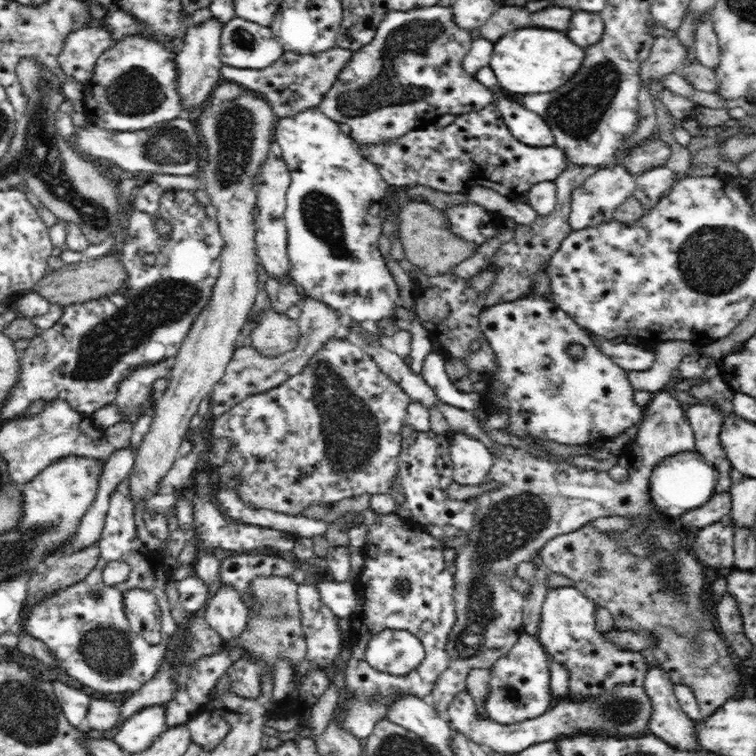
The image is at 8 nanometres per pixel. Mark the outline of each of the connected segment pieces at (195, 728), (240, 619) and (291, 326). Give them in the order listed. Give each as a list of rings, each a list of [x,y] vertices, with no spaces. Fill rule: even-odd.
[[[199,713],[187,723],[194,743],[204,750],[216,748],[230,734],[230,724],[217,713]]]
[[[224,585],[213,590],[203,615],[208,626],[215,633],[222,635],[225,642],[230,642],[248,626],[248,607],[240,600],[239,592]]]
[[[260,261],[260,294],[256,296],[256,306],[252,307],[249,318],[260,312],[266,316],[252,329],[248,338],[254,350],[260,351],[262,355],[276,356],[289,353],[298,346],[299,325],[285,314],[272,312],[270,295],[265,285],[269,278],[269,272]]]

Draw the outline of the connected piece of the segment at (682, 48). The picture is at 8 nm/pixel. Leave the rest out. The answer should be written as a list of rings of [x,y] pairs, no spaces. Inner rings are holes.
[[[656,37],[653,40],[651,52],[642,62],[642,72],[640,77],[644,83],[646,80],[656,77],[656,80],[661,80],[661,77],[670,72],[677,72],[680,66],[690,59],[690,52],[685,44],[676,37]]]

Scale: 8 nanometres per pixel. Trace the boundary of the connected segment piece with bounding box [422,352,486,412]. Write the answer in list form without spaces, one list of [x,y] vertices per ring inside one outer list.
[[[431,352],[426,356],[422,366],[422,377],[434,389],[436,395],[445,403],[472,412],[475,408],[482,406],[482,396],[480,391],[462,392],[458,390],[452,379],[444,371],[444,363],[447,357],[439,352]]]

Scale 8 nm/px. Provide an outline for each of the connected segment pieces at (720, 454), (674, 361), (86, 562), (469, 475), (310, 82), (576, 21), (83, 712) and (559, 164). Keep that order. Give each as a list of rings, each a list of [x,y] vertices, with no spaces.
[[[706,403],[685,406],[684,411],[694,429],[697,452],[702,453],[708,464],[714,465],[718,469],[719,479],[715,492],[729,492],[731,485],[729,470],[732,468],[732,464],[725,456],[720,440],[724,413],[718,407]]]
[[[668,340],[657,343],[654,364],[648,370],[629,371],[628,381],[635,391],[645,390],[654,394],[670,382],[672,372],[679,368],[682,358],[698,352],[699,344],[688,341]]]
[[[94,543],[84,550],[51,558],[44,570],[30,576],[27,584],[27,598],[21,614],[27,613],[34,603],[40,603],[54,591],[80,582],[97,565],[99,556],[99,545]]]
[[[466,431],[447,434],[453,480],[458,484],[481,484],[493,463],[493,454],[480,439]]]
[[[340,47],[322,53],[300,54],[284,51],[282,56],[262,70],[234,68],[228,64],[221,66],[222,81],[238,84],[244,89],[258,91],[270,103],[275,115],[280,117],[295,115],[311,106],[317,106],[324,94],[334,86],[338,74],[351,60],[354,51]]]
[[[575,9],[568,23],[568,38],[572,42],[584,48],[593,45],[600,40],[603,33],[603,20],[600,13]]]
[[[54,682],[54,693],[60,707],[64,711],[64,716],[71,726],[85,726],[85,719],[89,714],[90,696],[78,688],[66,686],[62,682]]]
[[[490,103],[482,110],[455,115],[452,123],[446,127],[429,126],[427,128],[415,128],[408,134],[401,135],[389,143],[358,143],[361,156],[372,162],[390,186],[430,186],[438,192],[460,192],[474,187],[492,188],[497,194],[504,197],[512,194],[529,192],[534,185],[542,182],[554,181],[568,168],[567,156],[556,145],[535,147],[525,145],[512,136],[501,118],[500,109],[496,104]]]

